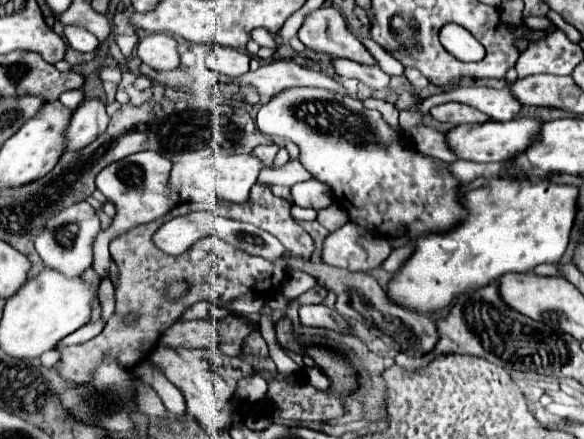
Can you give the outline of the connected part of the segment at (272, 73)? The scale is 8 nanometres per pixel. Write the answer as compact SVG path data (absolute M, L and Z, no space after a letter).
M273 61L273 63L259 67L257 71L249 71L239 77L227 77L227 75L219 75L211 69L205 69L205 79L207 79L207 85L215 85L215 79L217 79L217 83L229 83L229 85L253 85L253 87L257 87L257 91L263 99L267 99L267 97L271 99L273 95L277 95L285 89L293 89L293 87L341 89L341 85L337 81L333 81L329 75L299 67L293 61Z

